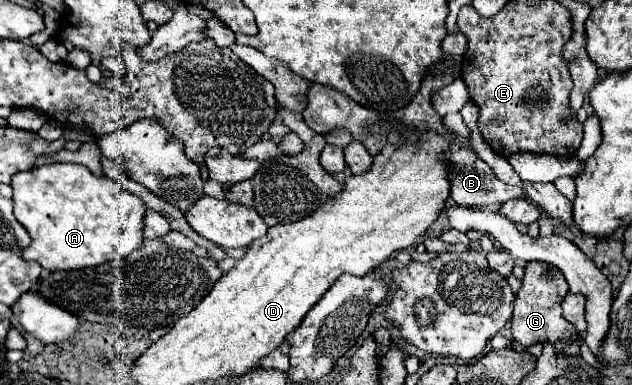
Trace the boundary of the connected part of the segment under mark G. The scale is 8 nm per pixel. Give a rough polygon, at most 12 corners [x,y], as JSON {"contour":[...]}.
{"contour":[[532,261],[516,293],[512,337],[580,355],[580,333],[564,319],[568,283]]}

